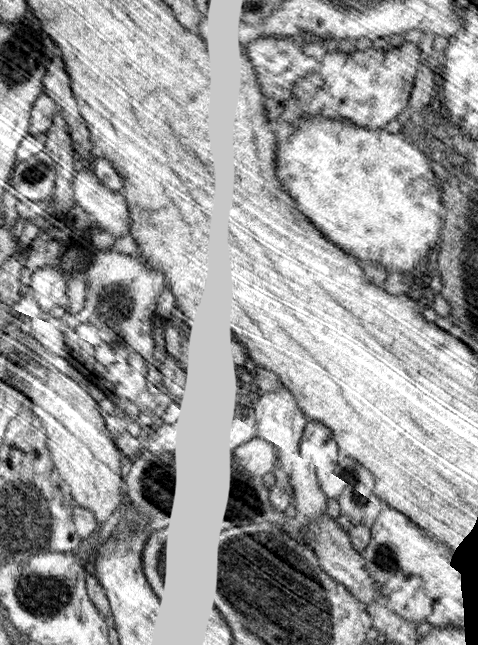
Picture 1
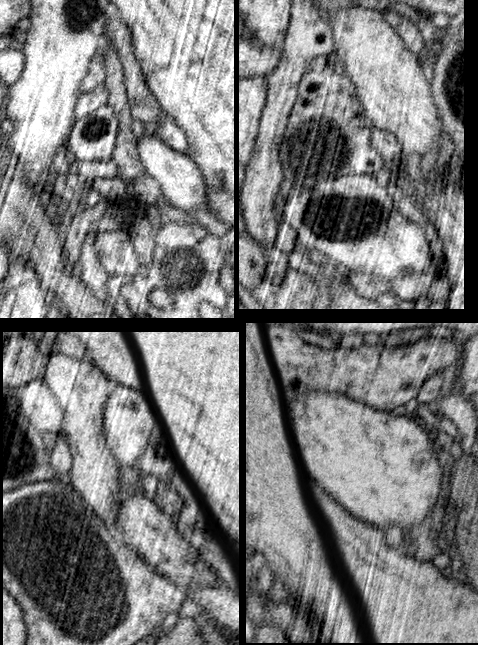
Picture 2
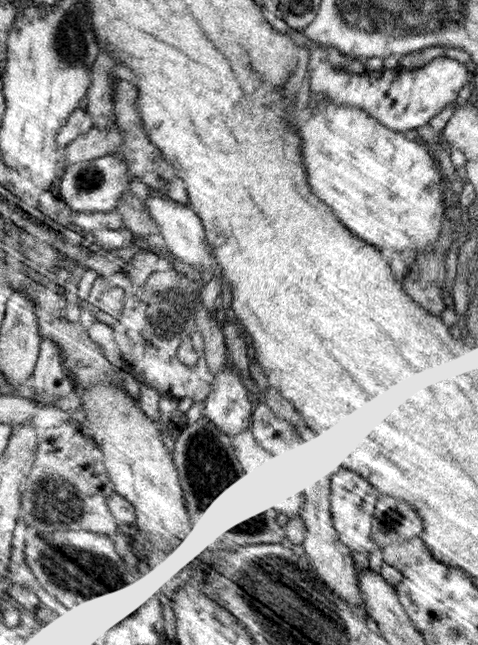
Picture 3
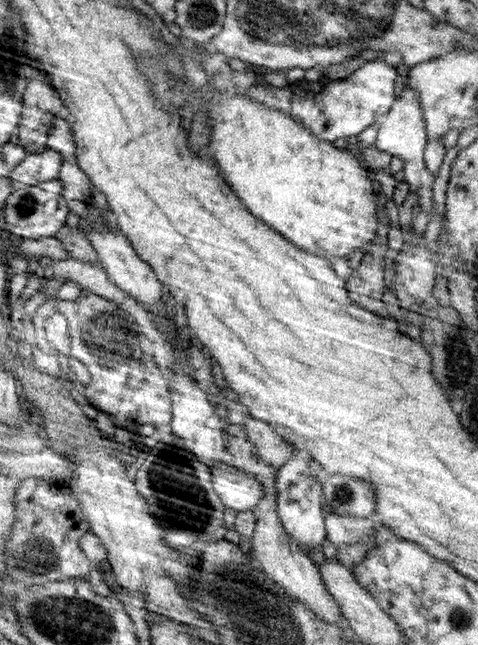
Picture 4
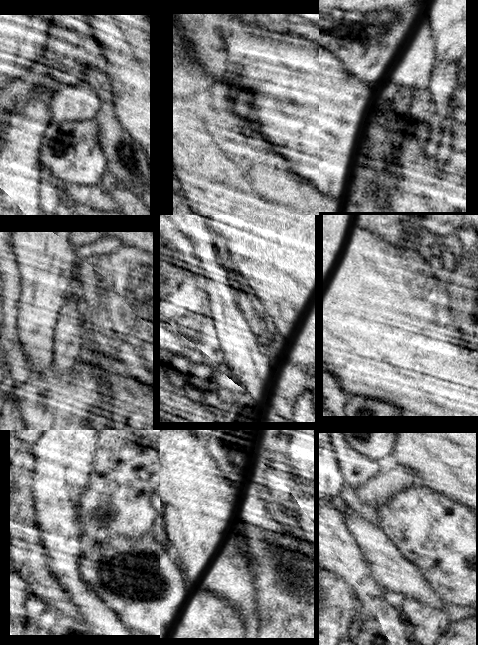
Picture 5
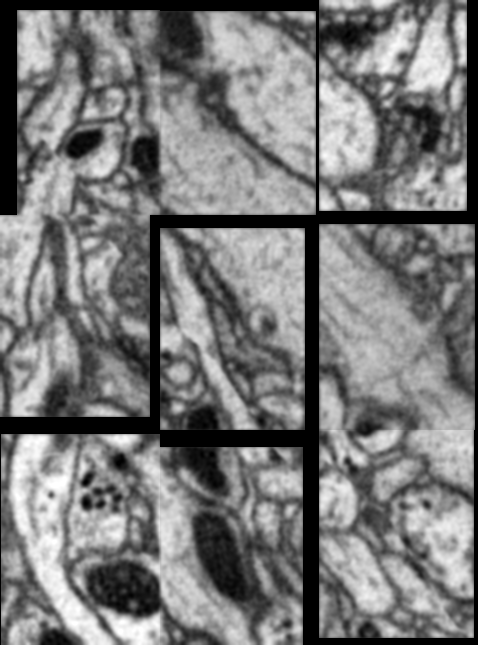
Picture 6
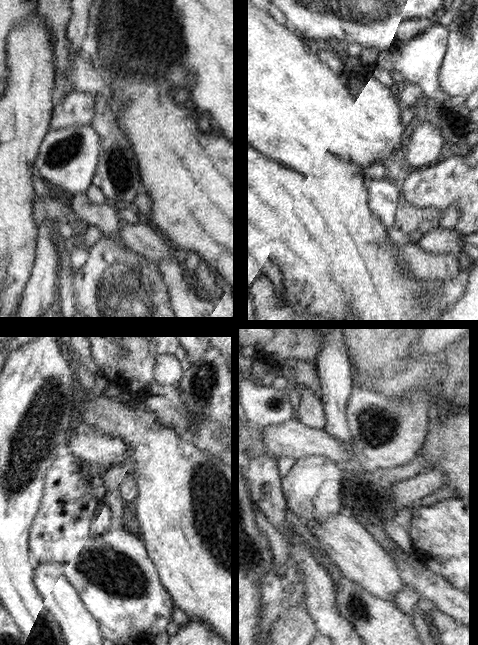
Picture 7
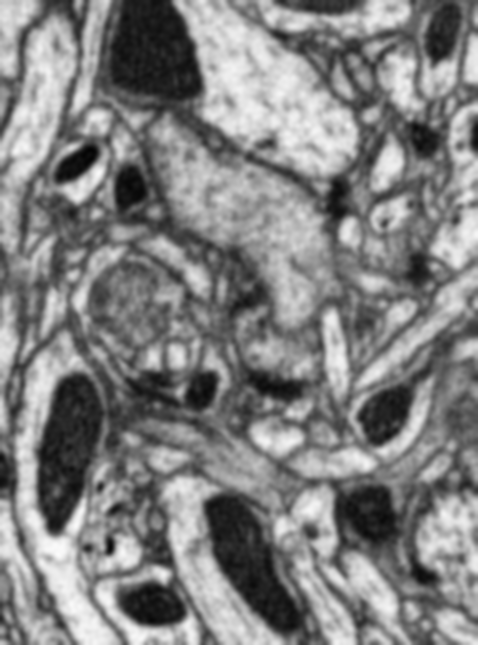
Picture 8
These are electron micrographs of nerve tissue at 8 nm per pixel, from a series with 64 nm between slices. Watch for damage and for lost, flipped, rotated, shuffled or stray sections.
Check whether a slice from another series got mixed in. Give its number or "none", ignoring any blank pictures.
none

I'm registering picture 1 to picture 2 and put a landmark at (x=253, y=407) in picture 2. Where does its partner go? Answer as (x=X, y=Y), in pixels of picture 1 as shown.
(x=173, y=133)

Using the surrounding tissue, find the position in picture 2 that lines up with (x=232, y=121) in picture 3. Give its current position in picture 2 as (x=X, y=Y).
(x=227, y=66)

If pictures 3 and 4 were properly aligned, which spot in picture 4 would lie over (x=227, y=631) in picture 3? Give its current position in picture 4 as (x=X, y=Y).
(x=191, y=640)

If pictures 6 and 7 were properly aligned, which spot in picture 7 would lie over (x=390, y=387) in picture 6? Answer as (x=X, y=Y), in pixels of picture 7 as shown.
(x=392, y=389)

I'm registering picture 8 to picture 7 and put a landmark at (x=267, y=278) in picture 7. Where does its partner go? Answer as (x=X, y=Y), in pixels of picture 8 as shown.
(x=246, y=309)

